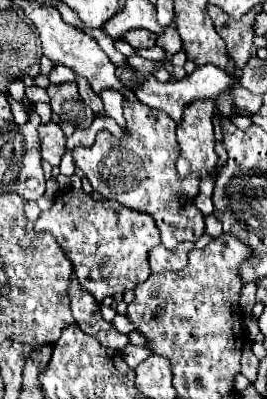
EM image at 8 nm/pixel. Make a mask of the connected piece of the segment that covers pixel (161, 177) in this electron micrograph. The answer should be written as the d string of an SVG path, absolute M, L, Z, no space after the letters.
M125 99L123 109L129 135L115 139L107 129L99 131L91 147L75 149L75 165L105 199L119 201L129 209L151 215L161 231L161 243L167 249L175 249L181 241L195 243L203 235L203 213L191 201L182 206L180 200L181 197L193 199L199 193L199 175L191 173L184 179L177 177L177 123L171 121L167 113L159 113L157 109L151 109L139 101Z

